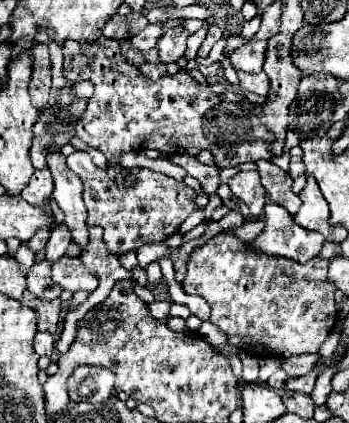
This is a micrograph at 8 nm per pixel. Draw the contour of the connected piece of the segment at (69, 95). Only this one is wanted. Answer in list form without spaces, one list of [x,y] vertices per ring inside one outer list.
[[[68,84],[60,90],[58,104],[40,112],[40,118],[34,124],[34,140],[30,148],[32,166],[36,170],[48,168],[48,154],[60,154],[60,148],[70,142],[74,136],[74,124],[78,124],[78,116],[86,112],[86,104],[88,100],[76,96],[74,84]]]

